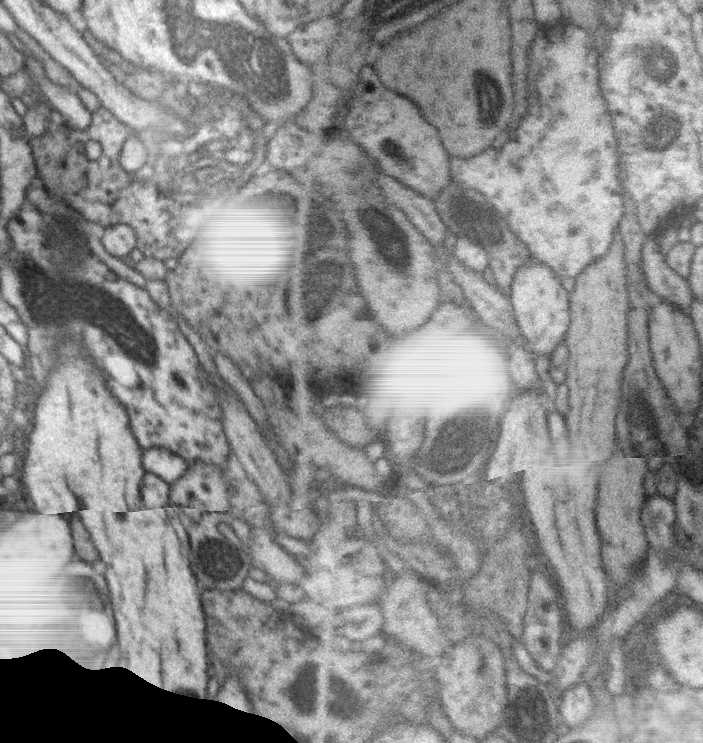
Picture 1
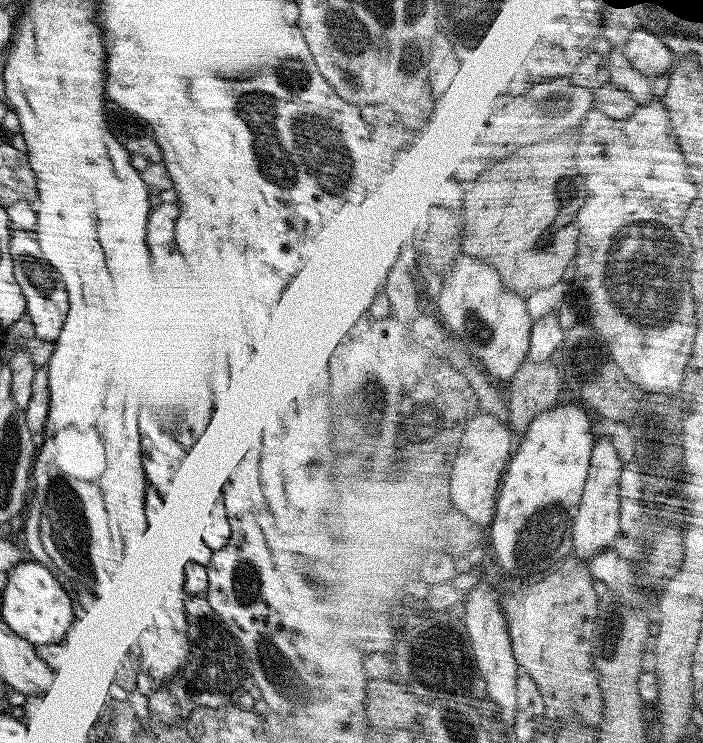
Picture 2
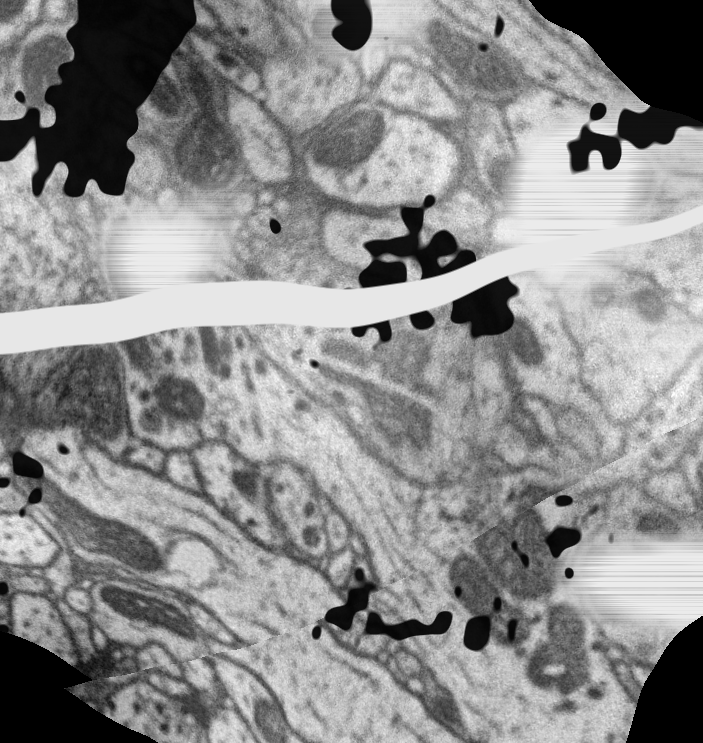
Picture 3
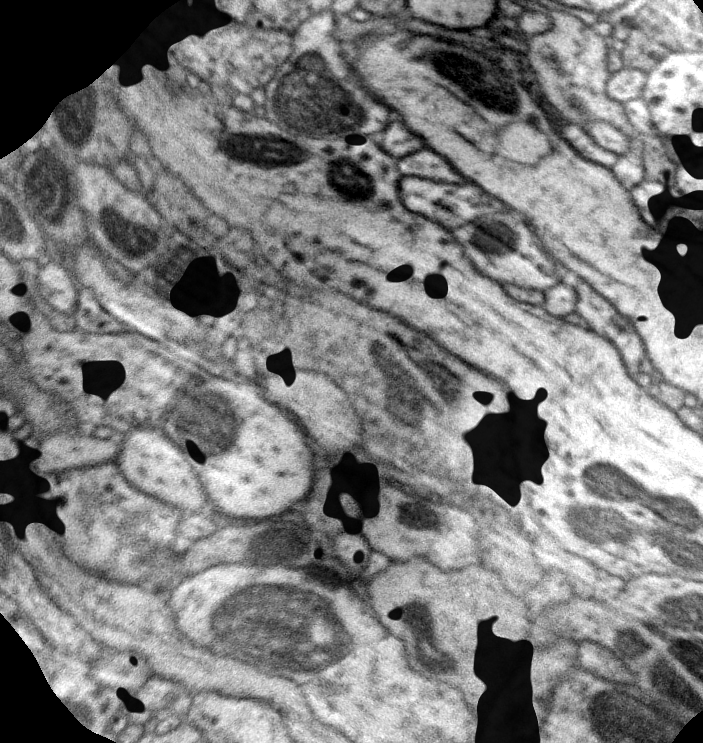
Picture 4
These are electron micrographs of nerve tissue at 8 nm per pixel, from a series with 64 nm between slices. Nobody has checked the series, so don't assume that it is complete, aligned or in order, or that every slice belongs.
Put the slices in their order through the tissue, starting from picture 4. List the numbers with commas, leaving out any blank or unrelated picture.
4, 2, 3, 1

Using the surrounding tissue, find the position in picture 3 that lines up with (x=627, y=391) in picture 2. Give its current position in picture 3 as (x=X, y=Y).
(x=494, y=114)

